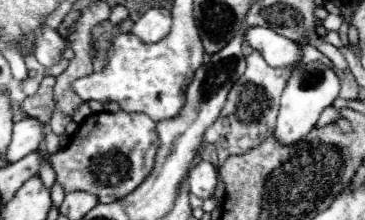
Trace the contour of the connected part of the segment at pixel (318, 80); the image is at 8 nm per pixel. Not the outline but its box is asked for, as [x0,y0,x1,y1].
[275,63,341,145]

